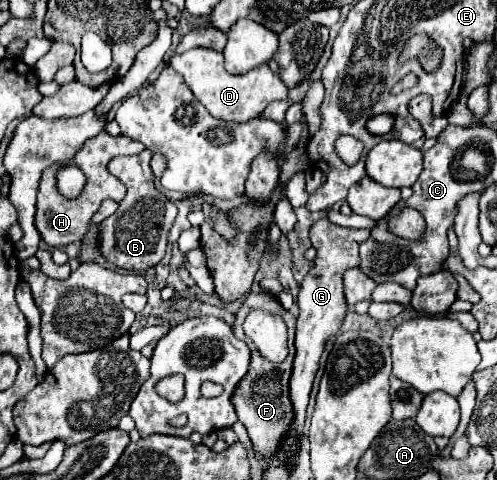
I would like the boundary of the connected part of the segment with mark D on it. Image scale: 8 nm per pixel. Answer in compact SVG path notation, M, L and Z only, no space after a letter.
M192 48L184 54L172 56L168 64L184 76L196 100L204 104L214 118L246 122L250 118L260 116L270 102L288 96L286 84L268 68L268 64L260 64L260 68L252 68L252 72L246 72L242 76L232 76L224 70L224 56L216 50Z

